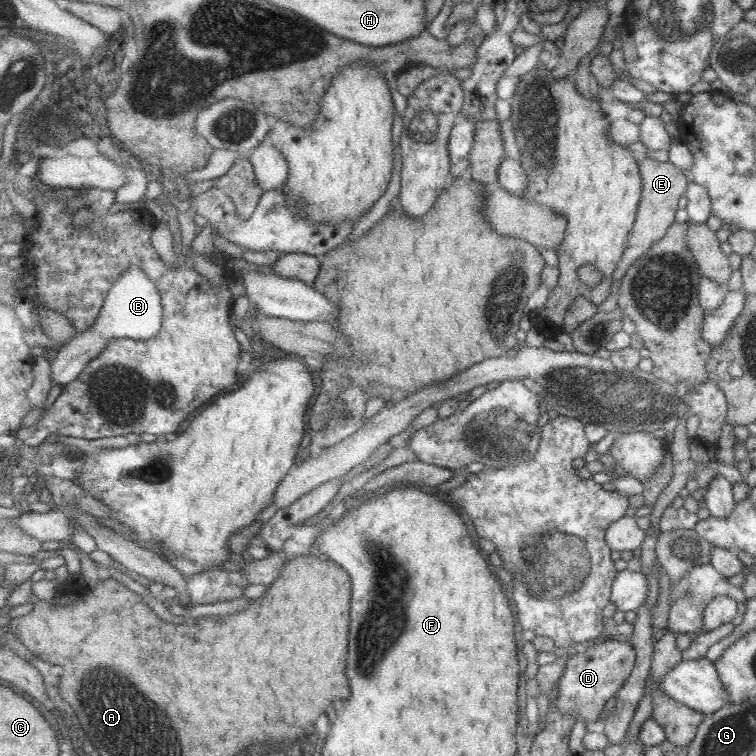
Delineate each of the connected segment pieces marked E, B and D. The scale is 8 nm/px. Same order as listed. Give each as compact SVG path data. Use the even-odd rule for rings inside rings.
M645 156L644 159L639 159L636 163L641 179L640 199L632 229L628 234L628 243L623 250L621 259L613 270L613 275L611 275L612 283L620 282L621 278L625 276L627 266L635 263L635 260L638 260L647 252L647 248L651 248L651 243L659 240L665 234L667 227L673 222L675 210L678 209L677 200L684 194L688 183L682 170L670 162L657 161Z
M131 266L117 282L115 282L109 298L103 305L97 322L87 332L74 336L58 350L52 362L52 378L61 388L77 380L79 375L95 360L103 349L116 338L147 340L157 337L163 328L165 318L163 297L155 282L139 268Z
M614 637L594 644L566 659L562 675L556 682L554 705L559 712L570 712L576 720L583 720L588 729L600 726L600 714L605 702L621 688L635 664L634 648L627 638Z

